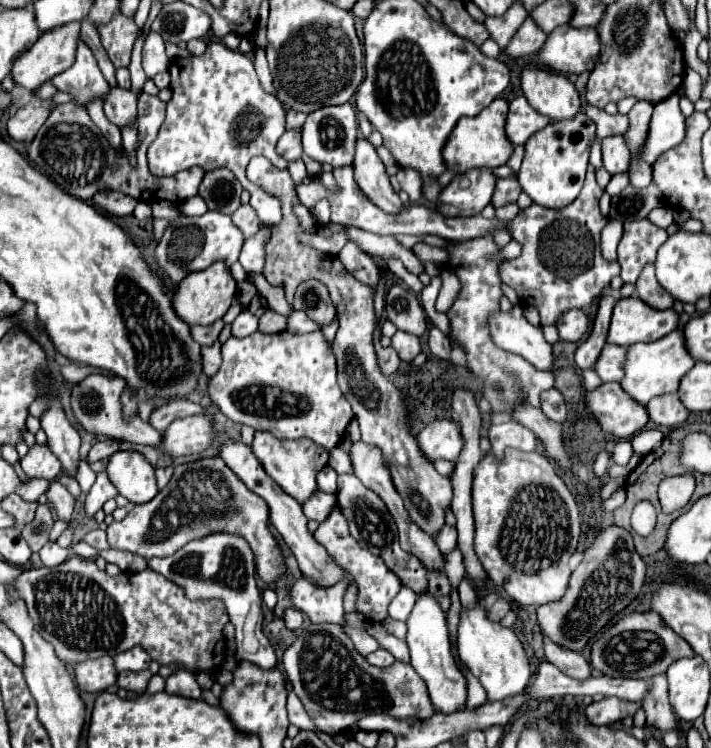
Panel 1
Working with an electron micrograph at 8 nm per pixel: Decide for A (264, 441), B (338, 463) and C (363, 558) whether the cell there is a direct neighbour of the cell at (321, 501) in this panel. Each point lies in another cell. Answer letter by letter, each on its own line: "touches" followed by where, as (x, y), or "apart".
A: touches (309, 497)
B: apart
C: touches (328, 514)

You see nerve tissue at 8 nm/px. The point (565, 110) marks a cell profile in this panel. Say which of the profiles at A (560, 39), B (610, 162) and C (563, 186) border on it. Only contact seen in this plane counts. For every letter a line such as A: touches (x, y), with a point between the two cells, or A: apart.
A: touches (551, 69)
B: apart
C: touches (567, 119)

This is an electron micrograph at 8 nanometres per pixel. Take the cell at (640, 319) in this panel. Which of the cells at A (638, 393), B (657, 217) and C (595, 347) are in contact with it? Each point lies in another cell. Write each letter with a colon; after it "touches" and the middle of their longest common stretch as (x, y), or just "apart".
A: touches (653, 340)
B: apart
C: touches (609, 323)

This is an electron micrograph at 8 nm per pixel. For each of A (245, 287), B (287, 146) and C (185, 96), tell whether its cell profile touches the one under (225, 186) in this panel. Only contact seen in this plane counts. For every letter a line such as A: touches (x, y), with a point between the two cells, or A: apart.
A: apart
B: apart
C: touches (229, 170)

